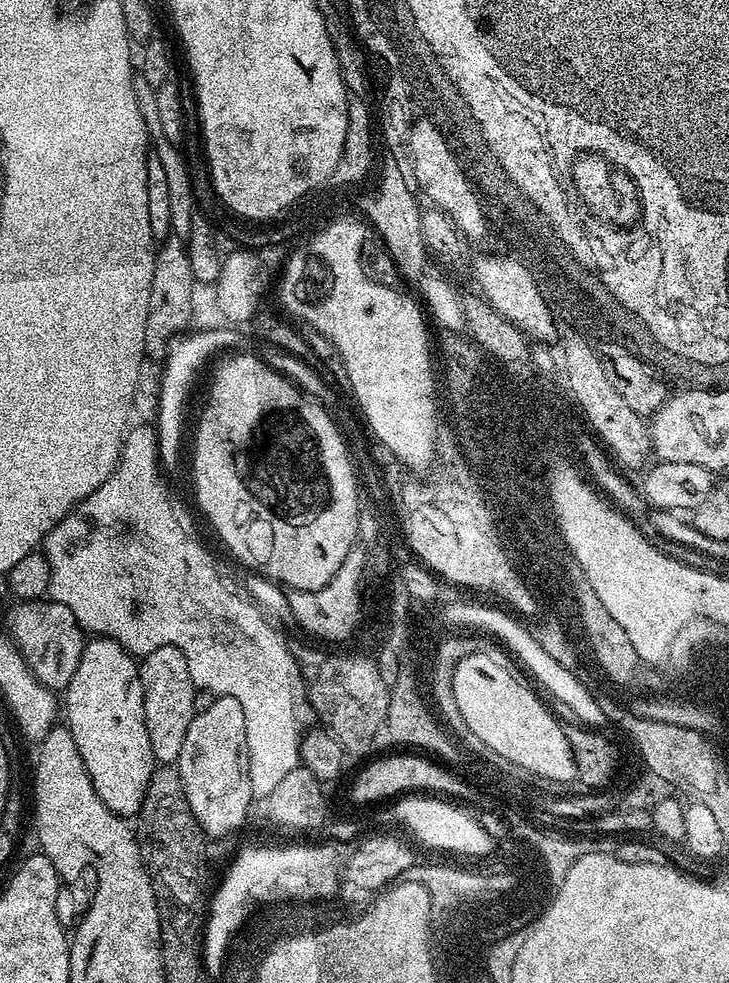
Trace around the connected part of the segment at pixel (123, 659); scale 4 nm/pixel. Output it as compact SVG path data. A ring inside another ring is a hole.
M109 636L89 639L68 687L62 692L62 712L68 715L66 726L98 798L114 814L135 817L142 806L146 786L158 767L154 750L150 750L150 734L146 734L137 657Z

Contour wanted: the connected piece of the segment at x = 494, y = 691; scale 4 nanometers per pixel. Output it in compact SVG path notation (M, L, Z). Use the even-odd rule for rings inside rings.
M483 651L462 658L453 676L454 697L462 717L470 726L470 730L474 730L475 734L490 746L490 750L498 750L502 758L510 758L511 762L532 770L536 776L550 778L554 782L575 781L576 758L564 733L565 725L559 724L548 713L547 706L526 685L524 680L519 681L509 677L508 672L489 667Z

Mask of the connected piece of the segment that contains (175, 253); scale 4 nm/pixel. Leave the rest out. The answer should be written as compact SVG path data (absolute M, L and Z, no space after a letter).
M169 238L157 247L154 262L154 282L150 282L150 310L146 314L145 353L156 362L163 361L168 343L183 333L192 320L192 295L198 285L190 270L188 246L183 240Z

